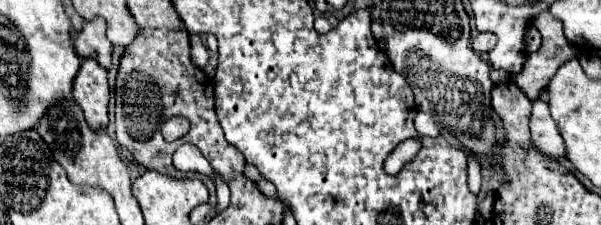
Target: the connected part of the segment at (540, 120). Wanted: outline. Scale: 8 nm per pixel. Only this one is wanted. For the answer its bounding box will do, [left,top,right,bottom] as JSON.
[531,100,565,160]

